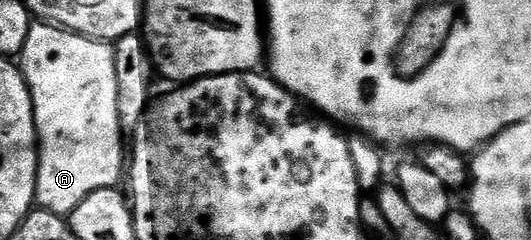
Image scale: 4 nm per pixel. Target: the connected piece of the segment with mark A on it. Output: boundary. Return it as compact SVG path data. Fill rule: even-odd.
M36 20L33 21L30 32L26 36L26 44L18 55L18 65L28 85L28 91L32 97L34 116L36 117L36 136L38 139L40 163L36 173L35 205L41 210L49 210L52 214L61 216L71 215L72 210L78 208L78 204L82 204L82 200L86 200L86 196L90 196L90 192L101 190L102 188L115 187L119 183L116 181L119 180L120 173L123 170L125 173L126 170L126 138L120 129L120 117L118 116L118 72L114 72L114 52L112 51L112 46L107 42L99 42L93 38L87 38L69 30L63 30L61 26L53 26L49 23Z

